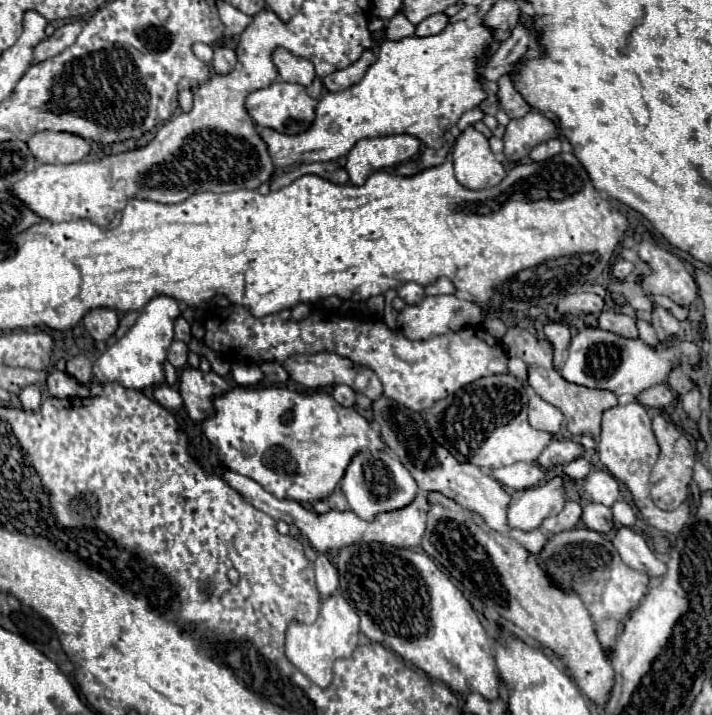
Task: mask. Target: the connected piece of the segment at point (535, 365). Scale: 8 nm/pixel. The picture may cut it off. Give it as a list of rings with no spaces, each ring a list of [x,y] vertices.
[[[508,333],[508,351],[512,351],[512,355],[528,355],[526,357],[526,363],[528,363],[528,387],[532,387],[542,399],[546,399],[548,403],[560,407],[560,411],[564,413],[566,417],[566,425],[568,425],[568,431],[572,435],[584,435],[584,433],[590,433],[592,437],[598,437],[600,433],[600,417],[602,417],[602,411],[606,411],[608,407],[614,407],[618,401],[616,401],[616,395],[612,391],[606,391],[606,389],[590,389],[590,387],[578,387],[578,391],[574,391],[572,383],[566,381],[562,377],[560,371],[556,371],[554,367],[554,349],[552,349],[552,343],[550,341],[538,341],[536,337],[532,337],[532,341],[522,341],[520,337],[520,347],[518,347],[518,333]]]

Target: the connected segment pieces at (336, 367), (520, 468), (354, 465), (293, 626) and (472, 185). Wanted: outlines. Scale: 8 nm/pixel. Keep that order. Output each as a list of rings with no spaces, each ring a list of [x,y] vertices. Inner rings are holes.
[[[314,353],[314,355],[294,355],[290,357],[284,367],[290,373],[290,379],[308,387],[308,389],[324,389],[324,387],[332,387],[332,385],[348,385],[354,391],[362,391],[368,399],[378,399],[382,395],[382,385],[380,379],[376,377],[376,373],[364,365],[358,365],[354,361],[350,361],[348,357],[336,355],[336,353]]]
[[[514,463],[514,465],[508,465],[508,467],[494,469],[492,477],[498,479],[508,489],[522,491],[522,489],[530,489],[530,487],[538,485],[546,475],[544,475],[540,465],[534,465],[534,463]]]
[[[358,451],[354,455],[354,459],[350,461],[342,481],[340,481],[340,489],[344,493],[344,497],[350,503],[350,509],[362,517],[362,519],[374,519],[374,515],[382,513],[382,511],[392,511],[392,509],[402,509],[406,507],[414,495],[416,495],[416,481],[410,475],[410,471],[406,471],[406,467],[392,457],[386,451]]]
[[[336,593],[322,601],[320,615],[316,623],[290,623],[286,631],[286,657],[288,661],[300,669],[312,683],[318,687],[328,687],[332,683],[332,665],[336,659],[348,659],[358,647],[358,623],[360,617],[348,605],[348,601]]]
[[[466,127],[456,139],[454,151],[456,179],[466,189],[486,189],[498,185],[506,171],[500,161],[496,161],[488,139],[474,127]]]

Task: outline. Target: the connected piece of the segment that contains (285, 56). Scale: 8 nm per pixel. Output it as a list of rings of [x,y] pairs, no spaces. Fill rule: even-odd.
[[[284,47],[274,49],[272,53],[272,61],[282,77],[282,81],[290,81],[290,83],[300,83],[300,85],[310,85],[312,79],[316,77],[314,73],[314,65],[304,59],[304,57],[296,57],[290,51],[286,51]]]

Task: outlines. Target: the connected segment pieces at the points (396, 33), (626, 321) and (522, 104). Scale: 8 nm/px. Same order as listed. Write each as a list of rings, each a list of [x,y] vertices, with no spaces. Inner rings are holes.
[[[398,11],[398,13],[386,23],[386,29],[384,29],[384,31],[386,31],[386,37],[388,37],[388,39],[398,41],[398,39],[402,39],[402,37],[414,35],[416,25],[410,23],[402,11]]]
[[[602,311],[598,315],[598,327],[606,329],[606,331],[614,331],[618,335],[638,337],[636,319],[630,315],[624,315],[624,313],[616,313],[616,311]]]
[[[502,75],[498,81],[498,97],[500,97],[500,105],[504,107],[508,117],[522,117],[526,113],[532,111],[532,107],[522,99],[522,95],[516,91],[510,75]]]

